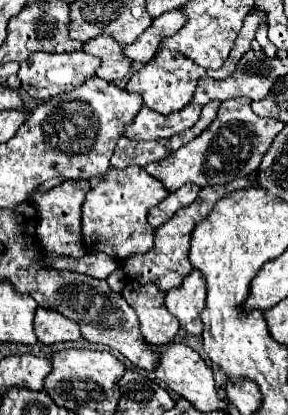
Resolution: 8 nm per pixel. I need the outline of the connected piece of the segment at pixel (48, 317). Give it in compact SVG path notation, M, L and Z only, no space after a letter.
M38 308L34 320L36 336L42 344L56 344L56 342L70 342L80 338L80 328L74 320L62 316L56 310Z

